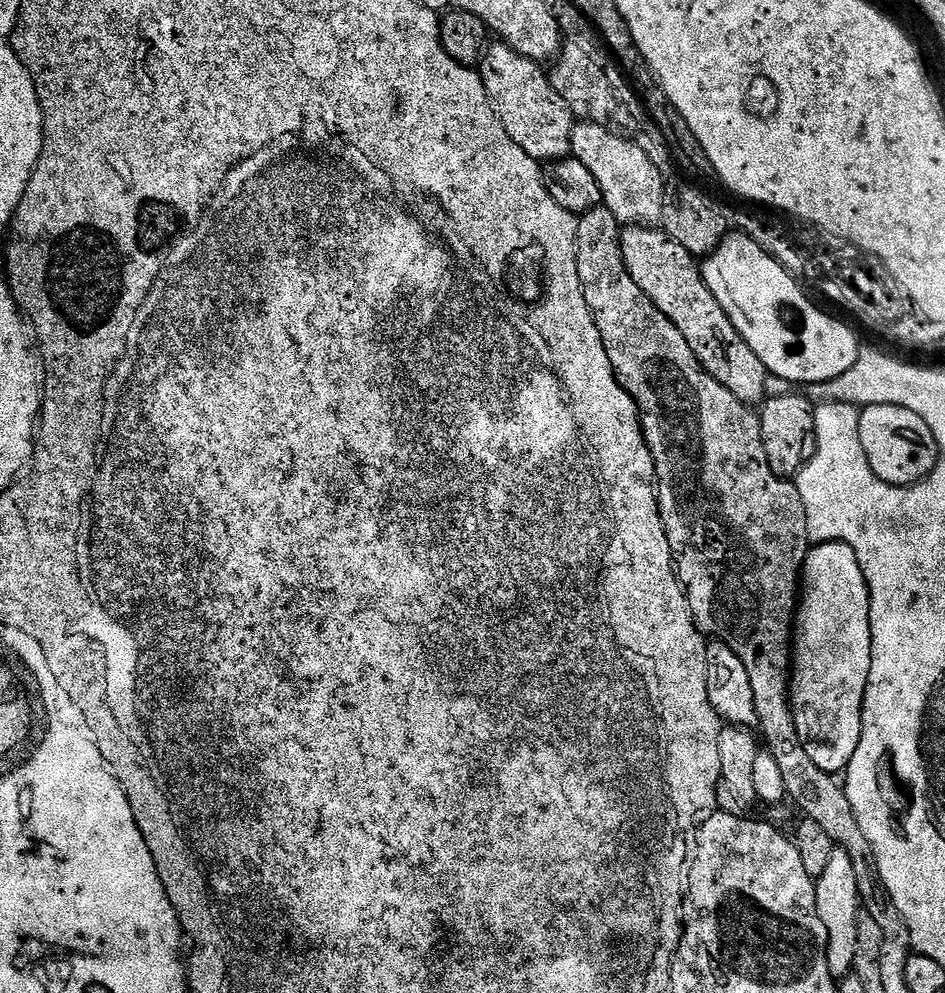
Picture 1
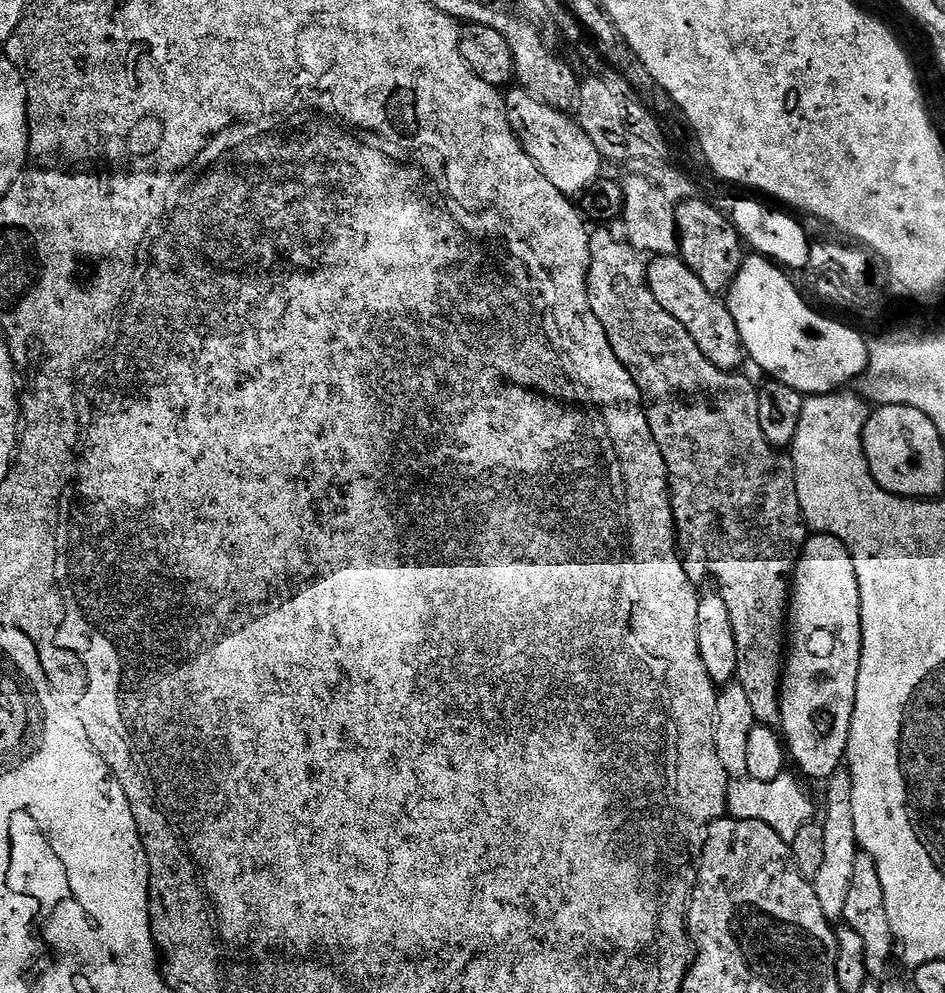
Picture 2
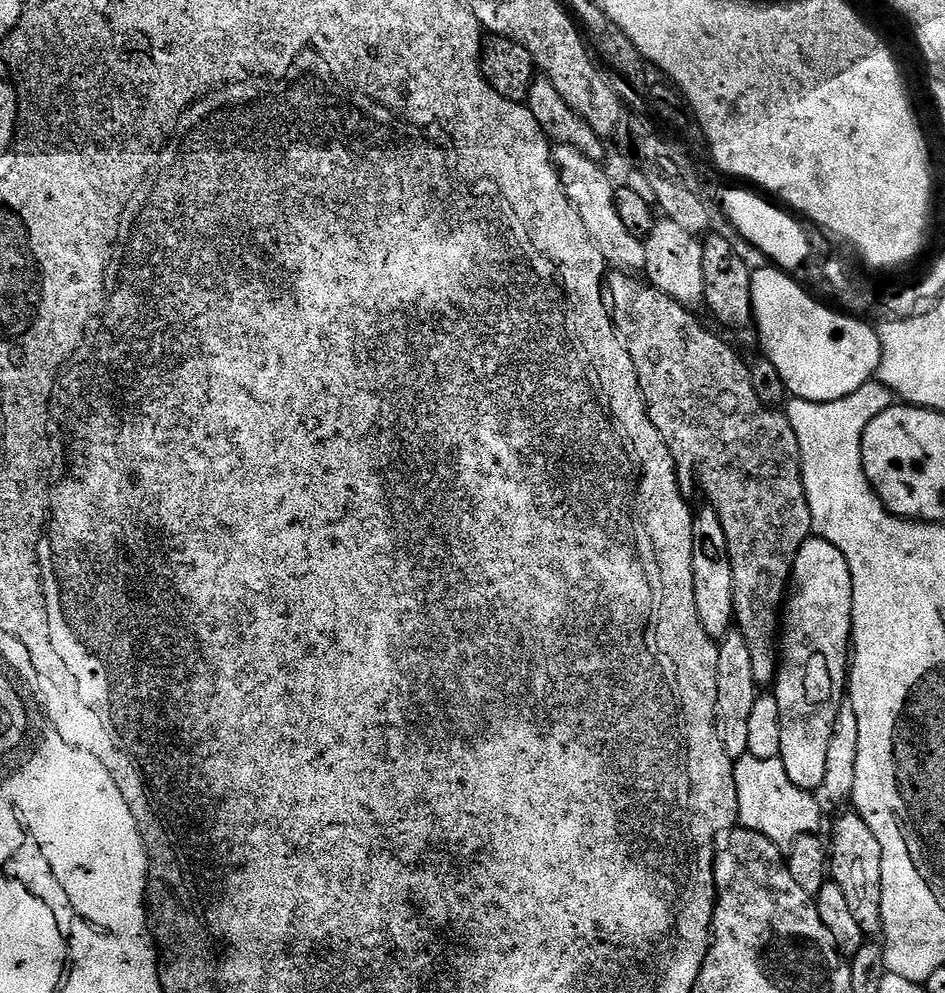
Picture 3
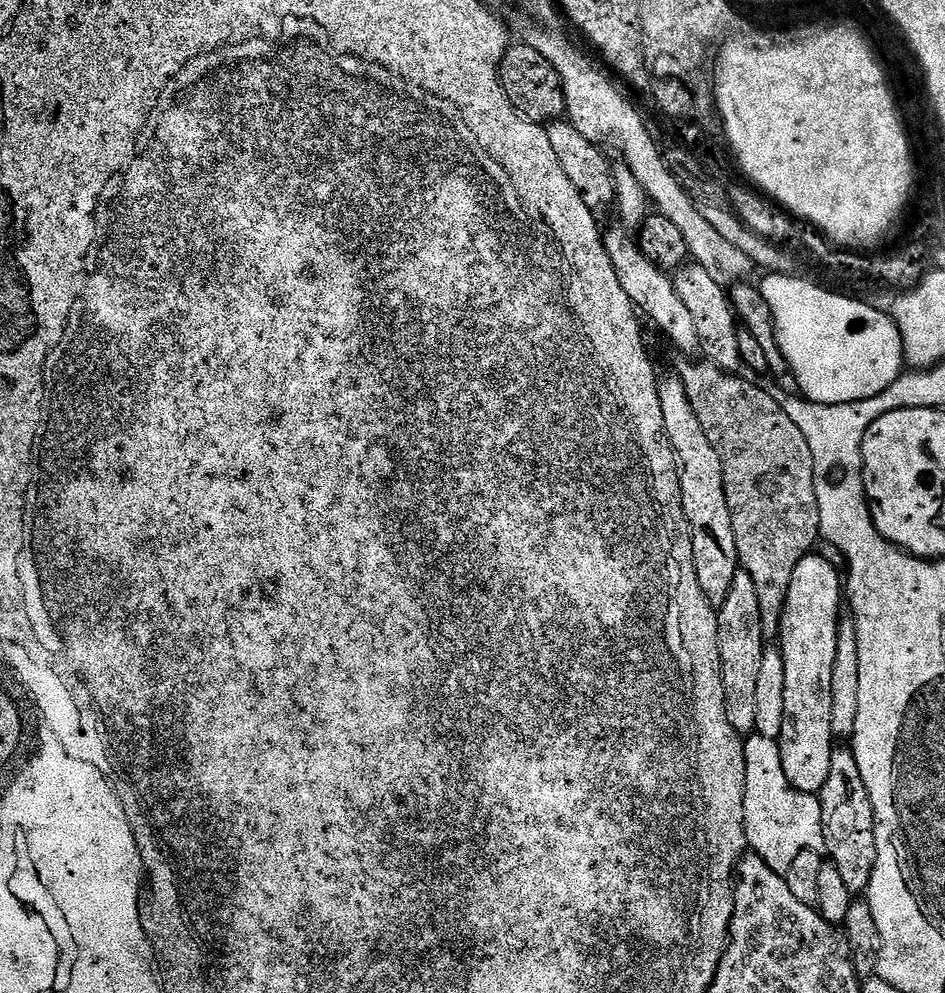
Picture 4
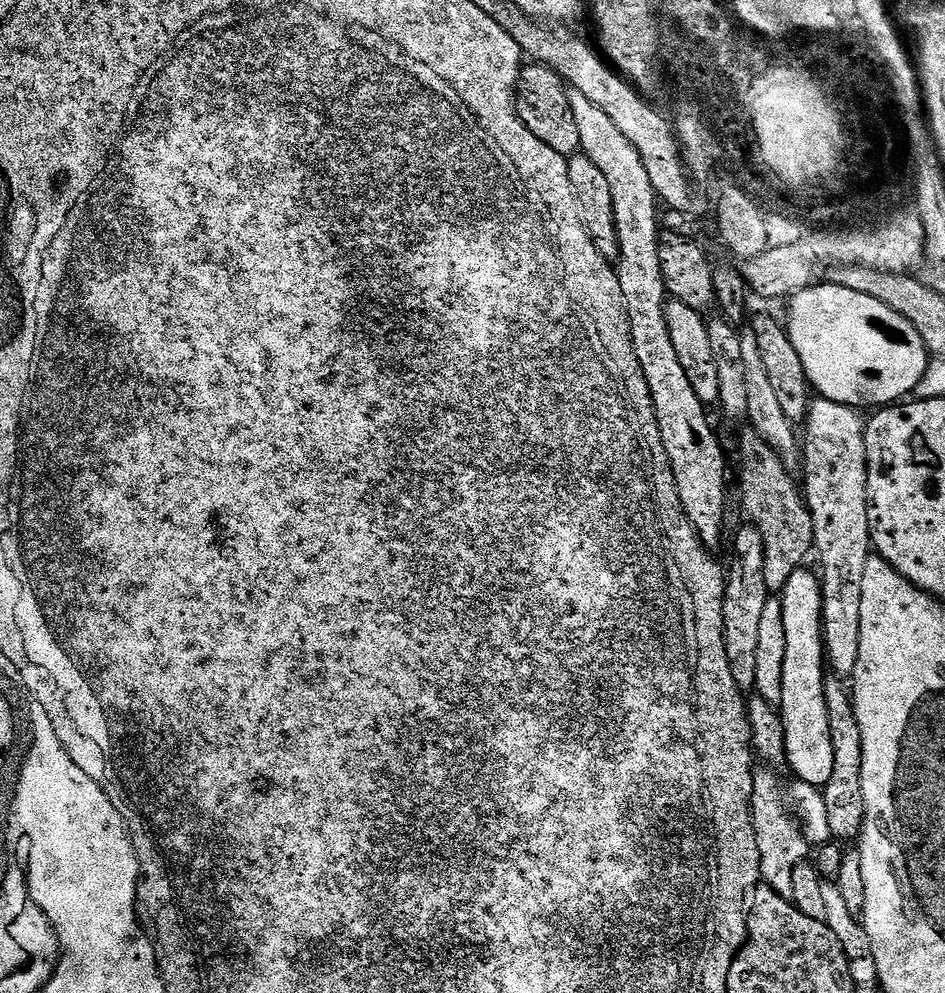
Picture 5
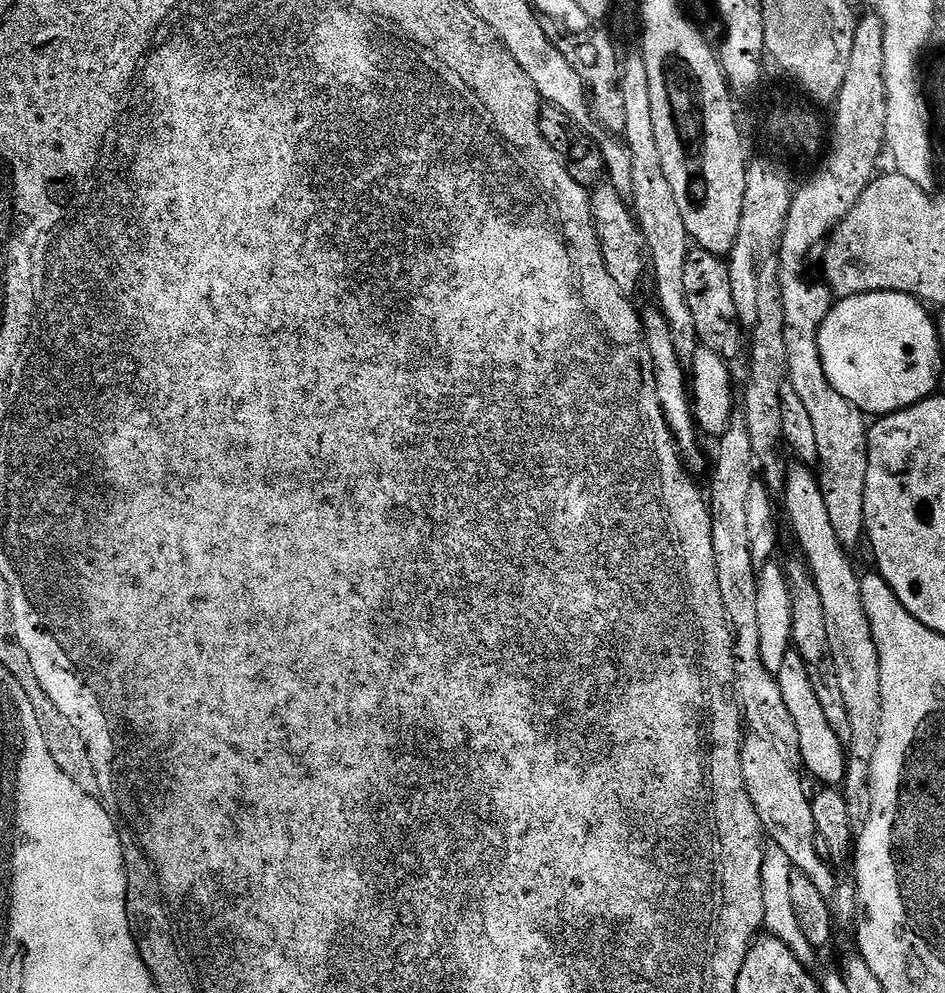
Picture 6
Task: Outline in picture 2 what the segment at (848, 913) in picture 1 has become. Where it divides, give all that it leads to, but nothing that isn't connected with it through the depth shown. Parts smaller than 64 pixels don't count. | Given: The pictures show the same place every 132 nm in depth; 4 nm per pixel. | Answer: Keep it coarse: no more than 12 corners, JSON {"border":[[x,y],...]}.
{"border":[[852,774],[826,781],[823,863],[812,881],[829,922],[841,919],[860,852]]}

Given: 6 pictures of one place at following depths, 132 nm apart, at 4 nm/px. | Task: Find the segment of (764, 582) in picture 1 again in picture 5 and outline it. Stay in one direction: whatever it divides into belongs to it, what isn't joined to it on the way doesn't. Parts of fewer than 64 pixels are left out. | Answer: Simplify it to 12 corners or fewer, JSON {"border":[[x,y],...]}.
{"border":[[761,436],[740,440],[740,508],[769,593],[813,551],[810,510]]}

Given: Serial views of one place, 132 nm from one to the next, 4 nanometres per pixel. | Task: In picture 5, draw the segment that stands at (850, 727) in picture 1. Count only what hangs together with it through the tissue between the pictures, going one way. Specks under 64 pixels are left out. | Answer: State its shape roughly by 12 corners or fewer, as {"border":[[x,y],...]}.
{"border":[[790,574],[782,702],[787,767],[823,789],[834,770],[820,578]]}

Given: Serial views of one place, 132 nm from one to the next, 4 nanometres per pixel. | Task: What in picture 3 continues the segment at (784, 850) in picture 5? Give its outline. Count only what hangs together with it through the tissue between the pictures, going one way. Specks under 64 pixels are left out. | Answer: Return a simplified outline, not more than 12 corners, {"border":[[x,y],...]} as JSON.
{"border":[[779,760],[734,764],[739,827],[788,850],[819,833],[815,795]]}

